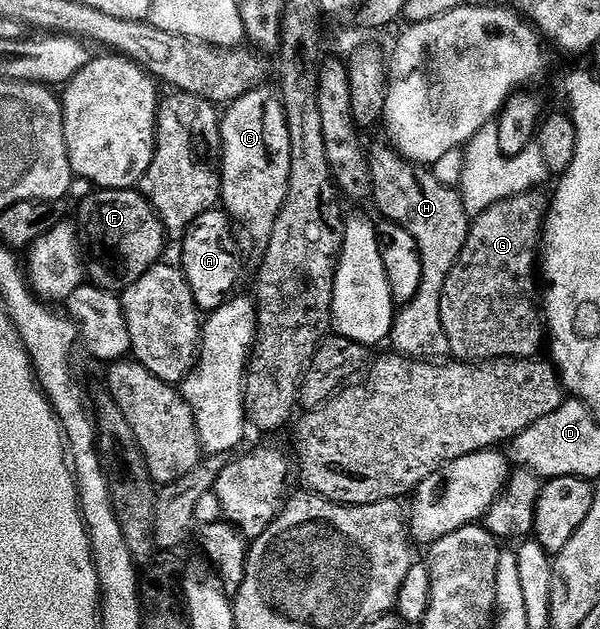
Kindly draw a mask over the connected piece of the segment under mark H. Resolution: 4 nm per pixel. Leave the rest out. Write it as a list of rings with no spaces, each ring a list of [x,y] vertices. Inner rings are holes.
[[[384,144],[375,146],[368,158],[373,178],[371,201],[377,204],[384,220],[393,221],[411,233],[422,259],[422,282],[418,293],[410,302],[400,306],[393,321],[392,348],[403,357],[445,359],[450,352],[441,314],[443,287],[467,244],[471,218],[456,188],[441,183],[432,168],[409,161],[392,144]]]

